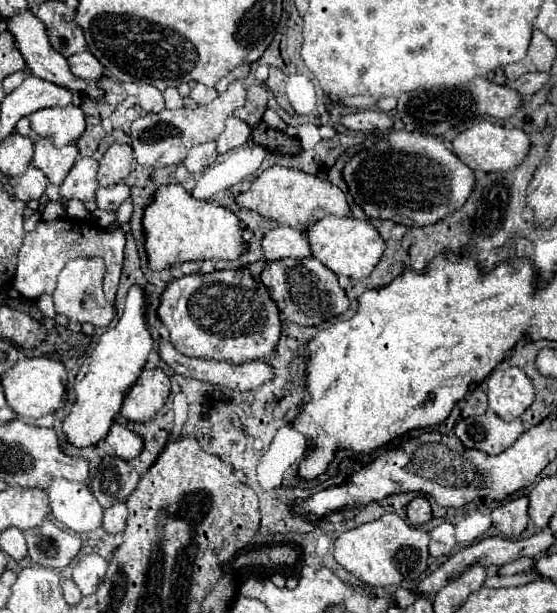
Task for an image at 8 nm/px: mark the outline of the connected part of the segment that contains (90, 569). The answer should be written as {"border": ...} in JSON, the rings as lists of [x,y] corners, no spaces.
{"border":[[[89,554],[77,562],[73,570],[73,580],[83,592],[83,596],[89,596],[97,590],[105,572],[107,572],[107,560],[101,558],[99,554]]]}

